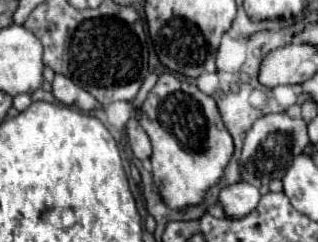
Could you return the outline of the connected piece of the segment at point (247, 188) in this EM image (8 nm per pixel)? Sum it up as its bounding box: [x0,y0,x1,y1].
[219,181,261,219]

